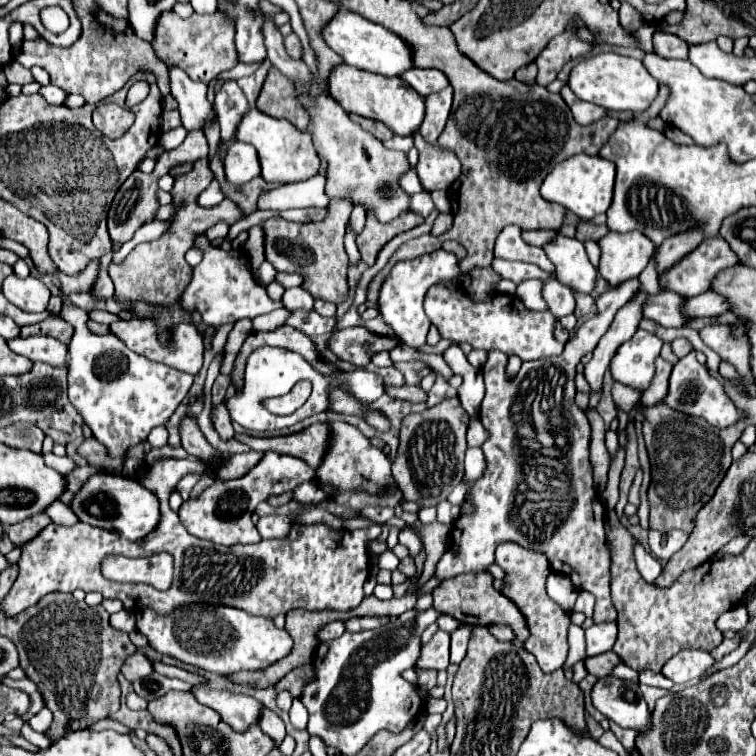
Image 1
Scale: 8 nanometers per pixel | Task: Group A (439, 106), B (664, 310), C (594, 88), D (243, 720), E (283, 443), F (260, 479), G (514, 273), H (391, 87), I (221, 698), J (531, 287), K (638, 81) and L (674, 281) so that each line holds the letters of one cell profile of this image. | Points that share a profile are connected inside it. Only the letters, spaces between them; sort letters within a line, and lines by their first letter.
A
B
C K
D I
E
F
G
H
J
L

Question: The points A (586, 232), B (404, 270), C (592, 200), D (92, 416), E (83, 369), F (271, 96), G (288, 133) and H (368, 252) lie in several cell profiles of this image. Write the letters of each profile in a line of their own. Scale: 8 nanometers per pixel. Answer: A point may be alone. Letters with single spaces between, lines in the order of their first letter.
A
B
C
D E
F
G
H

